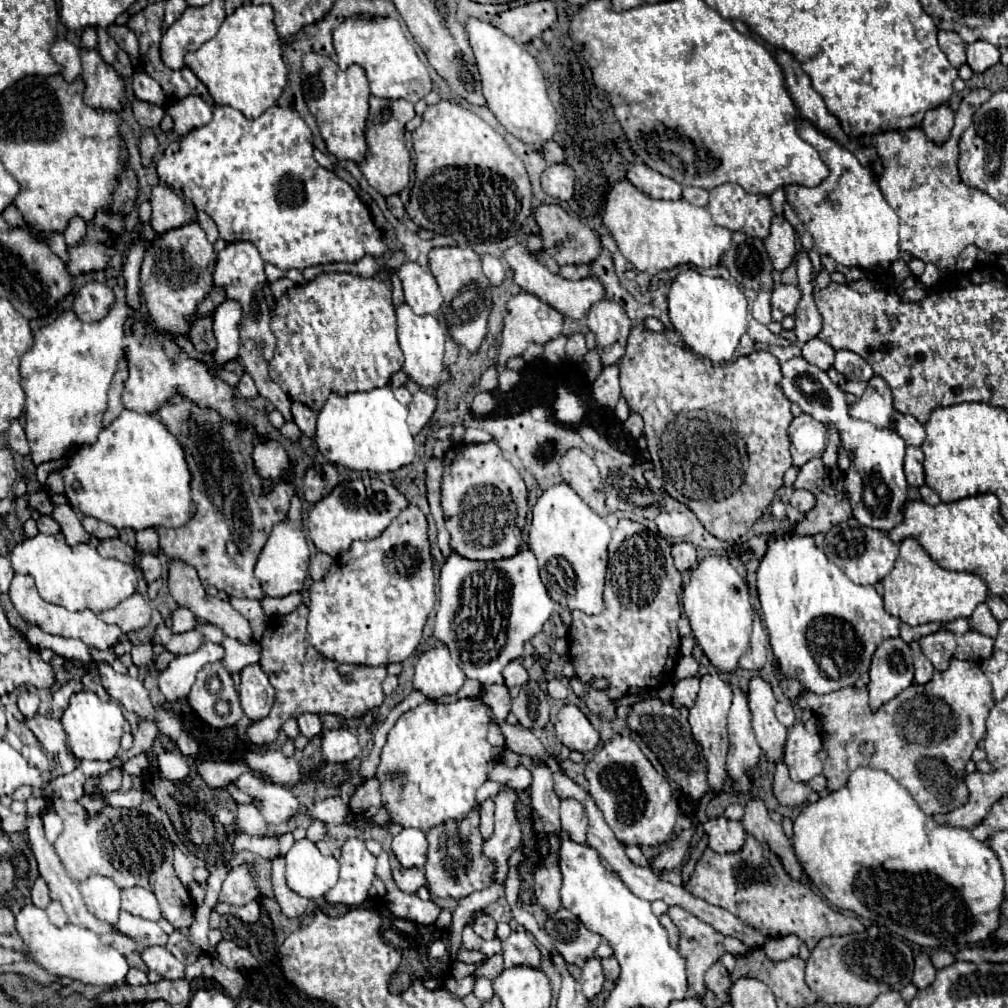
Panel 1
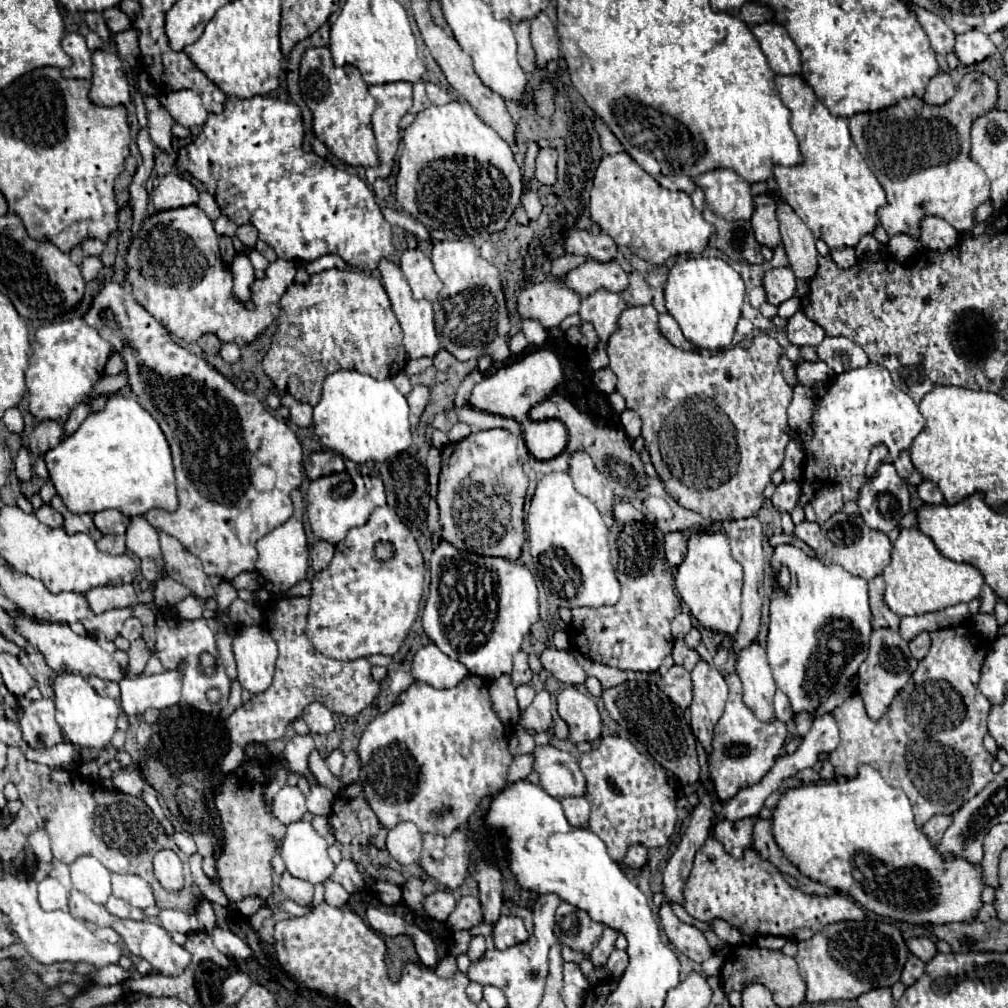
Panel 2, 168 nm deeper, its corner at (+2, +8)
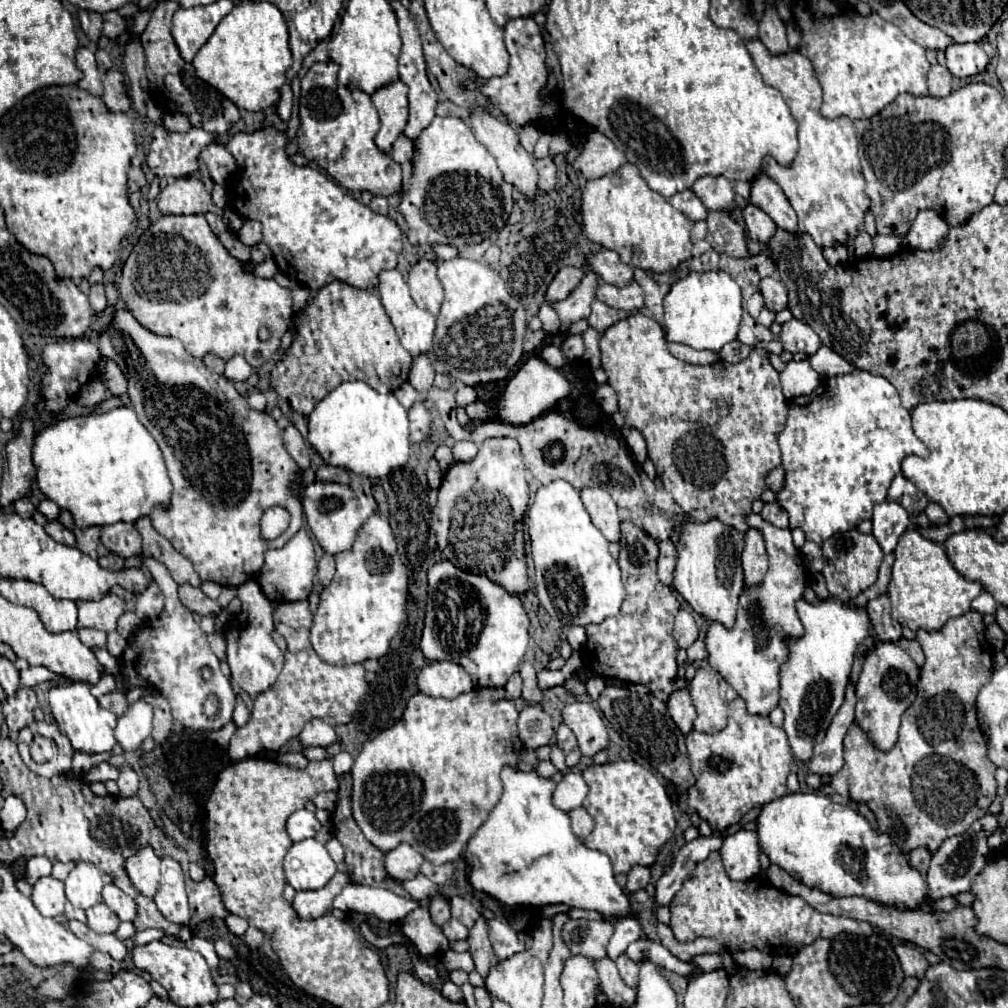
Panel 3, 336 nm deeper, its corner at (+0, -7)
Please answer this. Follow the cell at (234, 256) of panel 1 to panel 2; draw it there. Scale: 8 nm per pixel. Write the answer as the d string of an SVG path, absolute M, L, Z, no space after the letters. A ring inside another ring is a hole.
M243 224L243 226L237 228L237 238L245 246L255 246L255 242L257 242L257 228L253 224Z

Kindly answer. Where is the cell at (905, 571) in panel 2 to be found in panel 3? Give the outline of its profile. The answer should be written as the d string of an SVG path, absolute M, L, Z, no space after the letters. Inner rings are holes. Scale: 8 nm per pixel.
M915 529L901 535L895 549L893 577L887 595L891 599L891 613L903 627L909 627L911 631L937 631L947 623L947 619L965 615L971 609L971 601L981 593L983 587L977 581L969 581L955 571L941 545L921 537Z

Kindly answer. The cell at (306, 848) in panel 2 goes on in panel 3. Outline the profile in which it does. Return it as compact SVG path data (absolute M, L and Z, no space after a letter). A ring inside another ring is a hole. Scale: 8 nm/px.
M317 839L297 841L285 855L285 877L295 891L323 889L335 873L335 861Z

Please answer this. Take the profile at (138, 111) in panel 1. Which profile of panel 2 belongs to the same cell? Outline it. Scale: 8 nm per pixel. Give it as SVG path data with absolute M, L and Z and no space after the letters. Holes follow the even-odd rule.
M145 96L145 106L147 106L147 114L149 114L151 140L155 142L157 148L171 150L171 142L173 142L171 128L175 124L175 120L169 116L169 112L165 112L165 108L161 106L157 96Z

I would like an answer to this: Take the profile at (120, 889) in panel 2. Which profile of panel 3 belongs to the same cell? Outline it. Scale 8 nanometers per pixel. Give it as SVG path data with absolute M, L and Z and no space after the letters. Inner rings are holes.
M113 883L103 887L103 901L105 901L105 905L109 905L119 915L121 921L133 921L137 915L135 899L131 899L127 893L123 893Z

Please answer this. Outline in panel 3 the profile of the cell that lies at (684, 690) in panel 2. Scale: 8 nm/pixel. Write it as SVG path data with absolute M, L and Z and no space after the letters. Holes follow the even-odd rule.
M687 687L675 689L667 699L667 713L677 723L677 727L687 735L693 729L695 719L695 707L691 703L691 695Z

